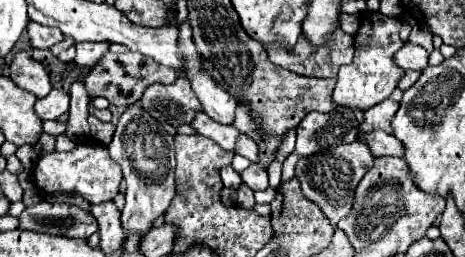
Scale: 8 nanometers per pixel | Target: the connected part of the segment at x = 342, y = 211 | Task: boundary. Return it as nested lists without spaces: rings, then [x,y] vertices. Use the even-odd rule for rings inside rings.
[[[354,140],[352,144],[340,144],[332,150],[324,150],[324,152],[302,158],[296,164],[296,178],[302,186],[302,194],[310,202],[320,206],[324,216],[336,228],[336,222],[340,222],[350,214],[352,202],[354,202],[354,190],[362,180],[362,176],[372,168],[372,164],[374,164],[374,158],[370,156],[368,146],[360,140]]]

